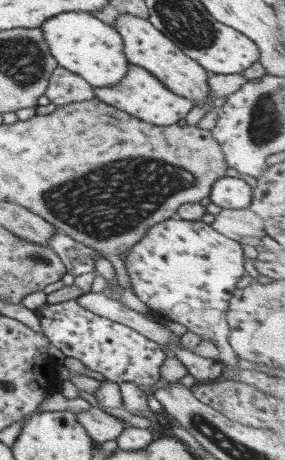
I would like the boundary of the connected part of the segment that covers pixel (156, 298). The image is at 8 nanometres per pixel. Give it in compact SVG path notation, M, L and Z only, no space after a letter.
M176 217L166 219L147 228L144 236L128 250L123 260L131 291L151 312L162 314L167 320L181 324L186 331L193 332L201 340L208 340L218 350L217 361L225 368L240 369L237 356L227 341L228 323L225 316L228 300L236 288L236 282L245 275L243 250L239 242L222 236L209 224L202 221L182 220Z

